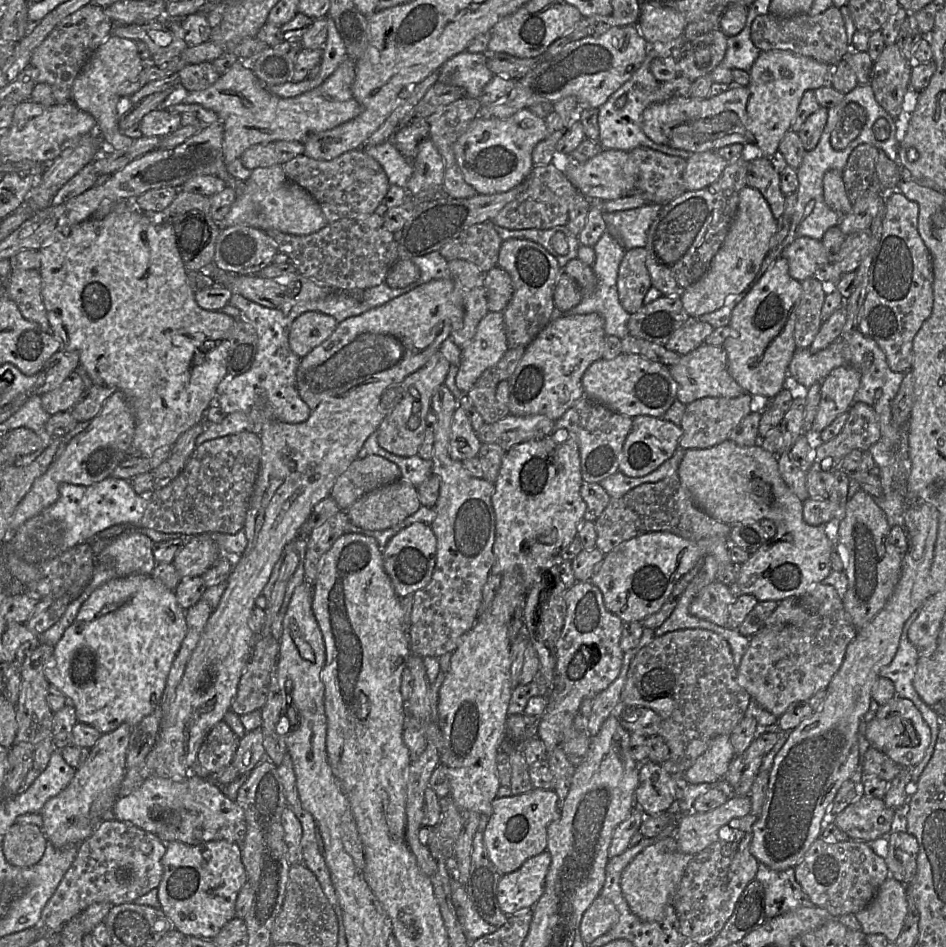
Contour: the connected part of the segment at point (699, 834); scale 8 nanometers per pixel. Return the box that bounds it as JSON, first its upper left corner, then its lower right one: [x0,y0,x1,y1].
[674,796,750,854]

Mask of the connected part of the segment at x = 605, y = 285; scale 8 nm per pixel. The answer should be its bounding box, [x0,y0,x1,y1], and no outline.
[551,231,631,339]

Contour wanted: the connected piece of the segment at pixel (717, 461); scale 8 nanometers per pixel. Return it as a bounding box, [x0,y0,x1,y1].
[677,440,834,602]

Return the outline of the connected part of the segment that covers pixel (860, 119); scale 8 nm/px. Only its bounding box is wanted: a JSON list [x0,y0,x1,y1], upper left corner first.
[830,103,866,150]

